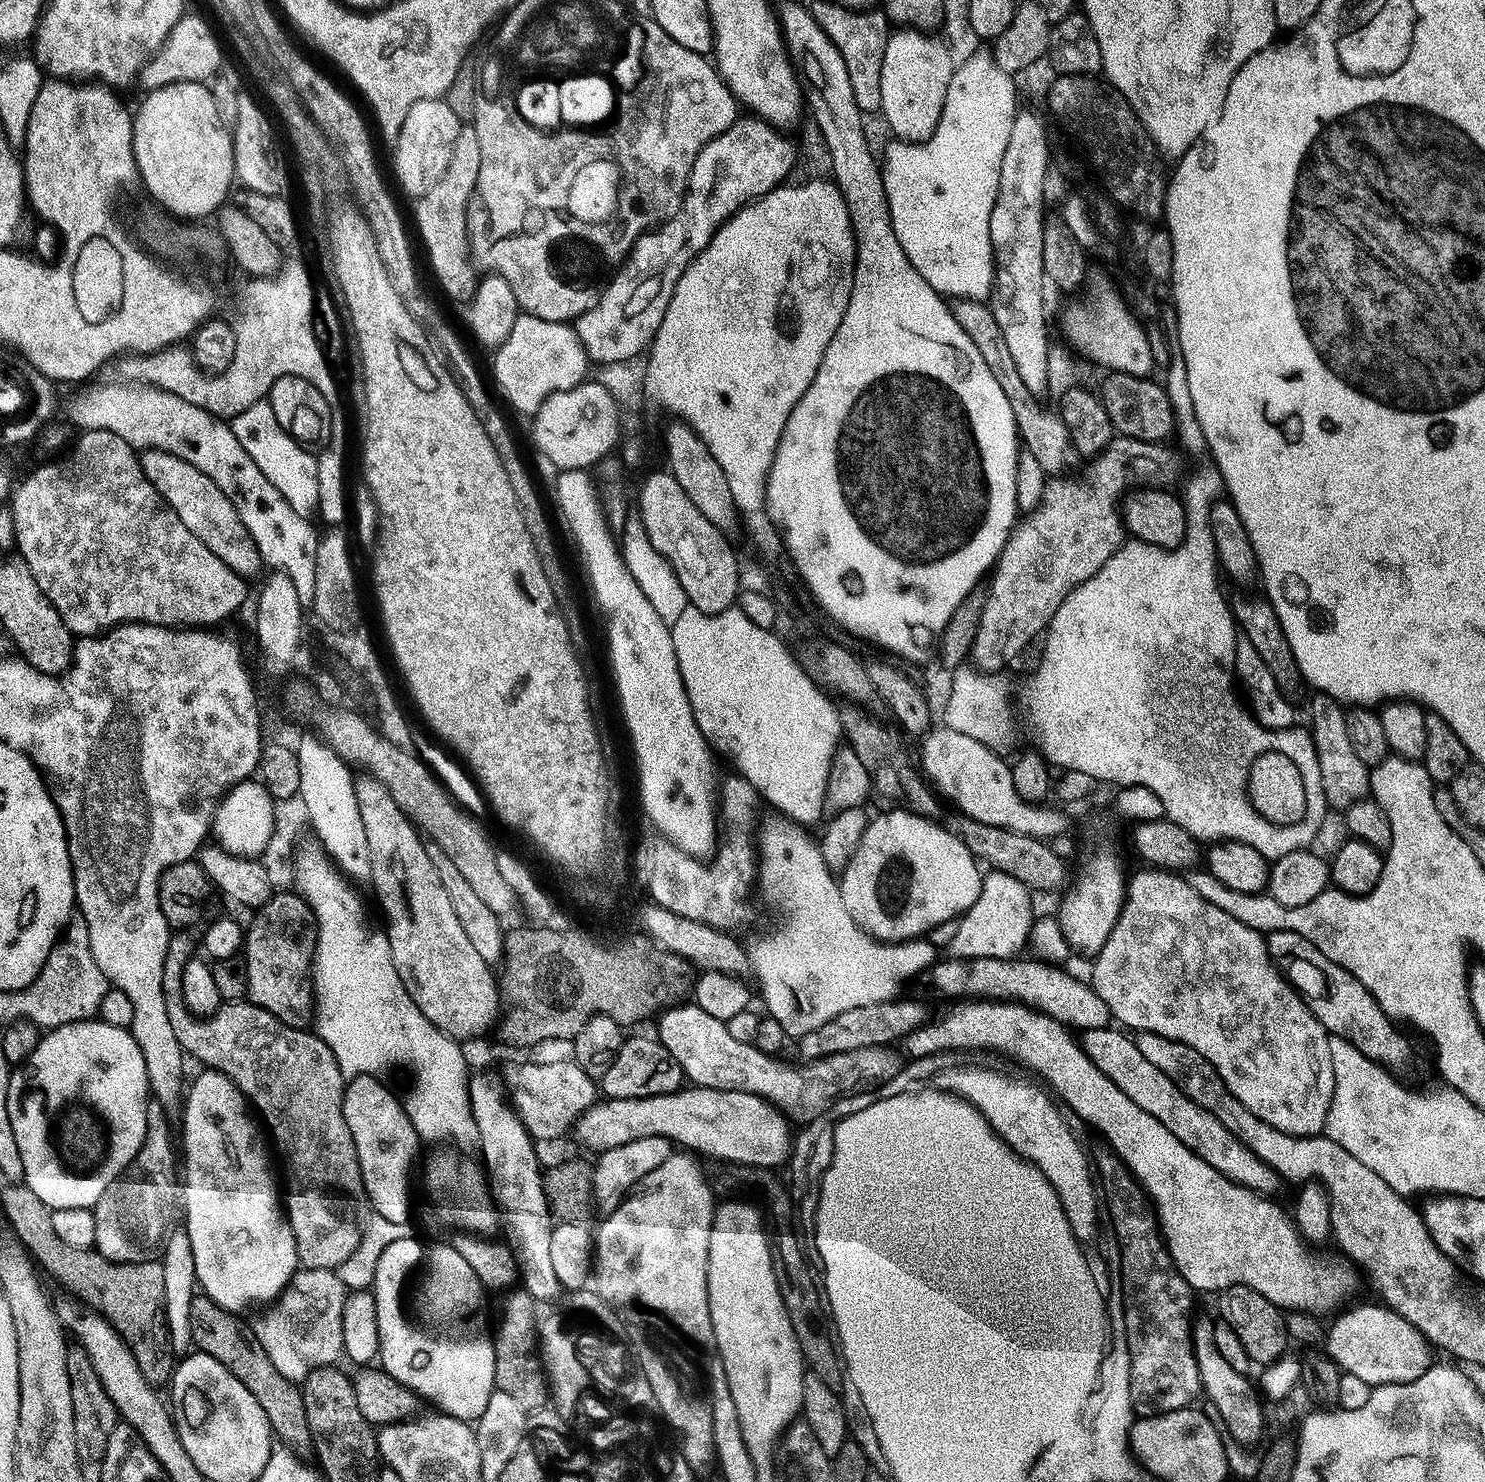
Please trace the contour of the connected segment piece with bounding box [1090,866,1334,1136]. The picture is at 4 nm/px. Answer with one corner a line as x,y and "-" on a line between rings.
1150,866
1136,873
1133,878
1131,875
1127,881
1126,899
1118,922
1114,930
1110,930
1110,938
1106,938
1106,946
1102,946
1102,950
1096,953
1091,964
1091,986
1098,998
1106,1002
1112,1012
1112,1020
1117,1025
1136,1032
1162,1034
1162,1038
1181,1040
1186,1042
1186,1046
1198,1050
1198,1054
1202,1054
1202,1058
1206,1058
1210,1066
1214,1066
1234,1098
1238,1098
1238,1102
1242,1102
1242,1106
1246,1106
1246,1110
1250,1110
1262,1122
1274,1126
1274,1130
1282,1130
1291,1136
1318,1136
1323,1133
1330,1102
1334,1098
1334,1062
1330,1058
1330,1033
1322,1026
1322,1022
1318,1022
1318,1018
1314,1018
1299,992
1284,979
1283,972
1277,968
1276,961
1268,953
1265,933
1238,922
1238,918
1230,918
1230,914
1226,914
1226,910
1218,910
1218,906
1210,906
1210,902
1206,902
1206,898
1202,898
1202,894
1189,886
1187,879
1181,875

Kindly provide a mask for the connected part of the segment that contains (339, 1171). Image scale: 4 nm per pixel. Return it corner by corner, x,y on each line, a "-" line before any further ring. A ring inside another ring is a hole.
184,930
169,935
166,962
162,962
162,998
166,1002
166,1018
170,1018
170,1030
174,1030
174,1038
178,1038
181,1048
191,1059
193,1056
200,1066
221,1072
234,1082
245,1101
258,1113
270,1140
272,1135
276,1143
275,1155
280,1155
284,1163
282,1204
293,1228
300,1268
335,1270
358,1249
364,1230
362,1221
370,1208
362,1182
362,1170
358,1166
358,1150
354,1150
354,1138
350,1134
350,1126
346,1126
346,1079
338,1068
330,1046
324,1044
315,1031
292,1028
274,1018
274,1014
259,1010
238,1013
236,1028
220,1028
219,1015
216,1014
203,1018
193,1014
182,998
182,970
194,958
192,940
187,935
189,933

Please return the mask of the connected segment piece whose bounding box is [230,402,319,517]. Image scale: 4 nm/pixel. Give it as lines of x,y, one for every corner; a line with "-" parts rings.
266,402
248,406
240,414
230,420
234,438
242,442
242,450
254,458
254,466
270,478
270,486
290,502
290,506
300,515
311,517
317,511
318,502
318,470
317,457
304,445
278,426
278,418
274,418
274,410

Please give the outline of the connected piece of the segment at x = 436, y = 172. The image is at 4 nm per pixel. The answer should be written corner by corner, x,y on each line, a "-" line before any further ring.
444,98
423,99
414,103
407,111
402,130
394,137
396,153
392,156
392,164
396,167
397,182
412,198
423,196
426,190
430,190
430,186
438,182
438,178
442,178
450,162
452,143
454,138
458,138
458,130
461,127
458,116

